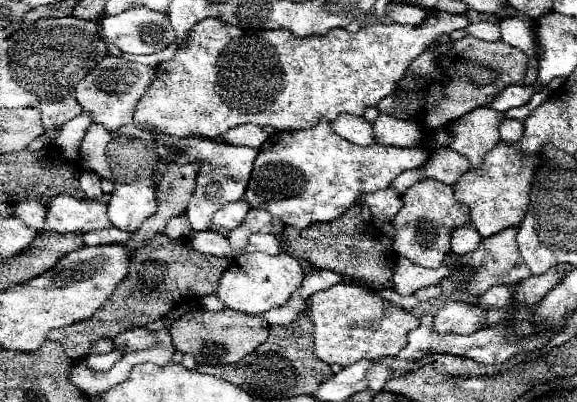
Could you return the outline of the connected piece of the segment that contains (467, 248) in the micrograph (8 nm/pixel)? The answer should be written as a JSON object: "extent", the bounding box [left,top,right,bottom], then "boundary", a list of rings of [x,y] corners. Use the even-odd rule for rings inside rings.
{"extent":[451,224,481,256],"boundary":[[[465,224],[451,232],[451,250],[459,256],[473,252],[479,242],[481,242],[481,236],[473,224]]]}

